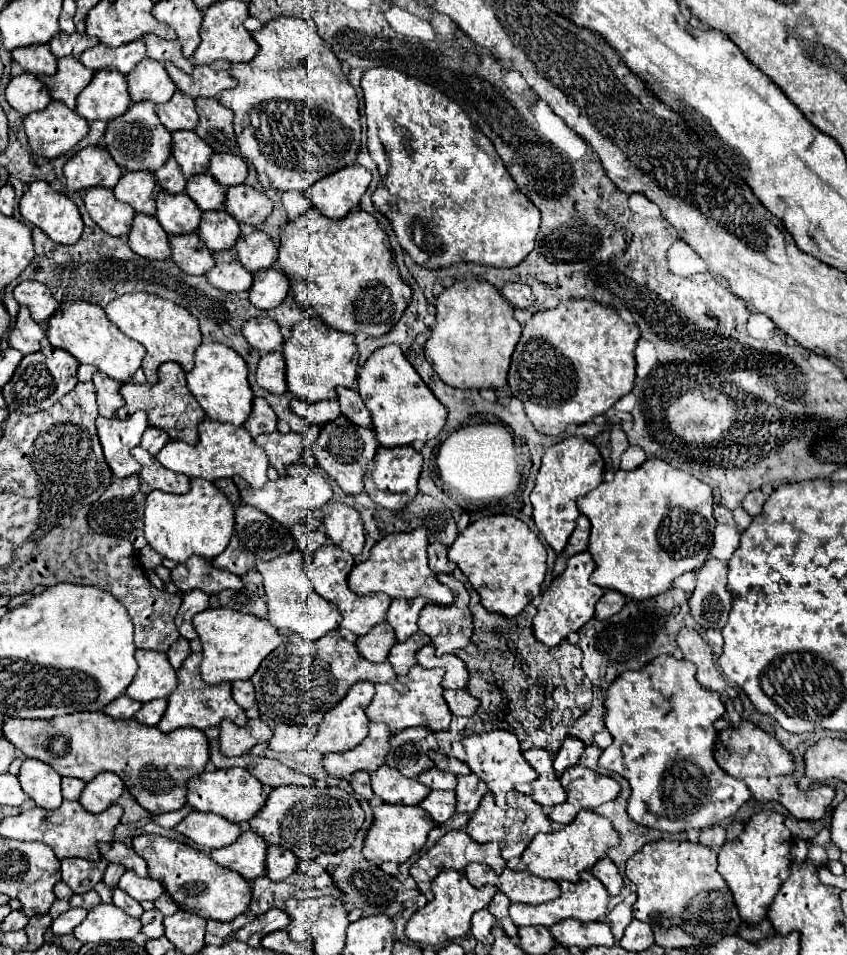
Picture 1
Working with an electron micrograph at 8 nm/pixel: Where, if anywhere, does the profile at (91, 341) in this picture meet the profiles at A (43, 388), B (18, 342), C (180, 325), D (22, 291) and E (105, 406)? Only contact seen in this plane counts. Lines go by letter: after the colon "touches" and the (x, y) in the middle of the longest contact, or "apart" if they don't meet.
A: touches (66, 351)
B: touches (45, 336)
C: touches (127, 336)
D: touches (53, 313)
E: touches (110, 377)

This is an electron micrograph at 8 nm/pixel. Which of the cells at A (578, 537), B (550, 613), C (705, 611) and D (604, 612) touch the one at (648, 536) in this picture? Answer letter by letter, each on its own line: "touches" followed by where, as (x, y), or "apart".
A: touches (590, 528)
B: touches (593, 571)
C: touches (703, 563)
D: touches (617, 590)

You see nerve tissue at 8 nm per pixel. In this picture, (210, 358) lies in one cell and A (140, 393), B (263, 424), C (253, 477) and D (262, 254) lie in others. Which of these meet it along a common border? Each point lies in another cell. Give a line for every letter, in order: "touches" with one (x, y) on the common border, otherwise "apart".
A: touches (194, 396)
B: touches (250, 412)
C: touches (224, 422)
D: apart

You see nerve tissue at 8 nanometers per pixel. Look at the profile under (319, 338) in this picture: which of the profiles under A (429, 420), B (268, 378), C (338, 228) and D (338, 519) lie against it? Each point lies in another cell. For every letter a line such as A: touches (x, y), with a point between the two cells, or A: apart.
A: touches (357, 378)
B: touches (285, 370)
C: touches (334, 328)
D: apart

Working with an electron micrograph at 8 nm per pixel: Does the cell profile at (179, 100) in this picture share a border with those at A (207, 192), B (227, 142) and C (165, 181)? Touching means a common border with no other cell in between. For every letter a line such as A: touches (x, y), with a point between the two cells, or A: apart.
A: apart
B: touches (196, 113)
C: apart

